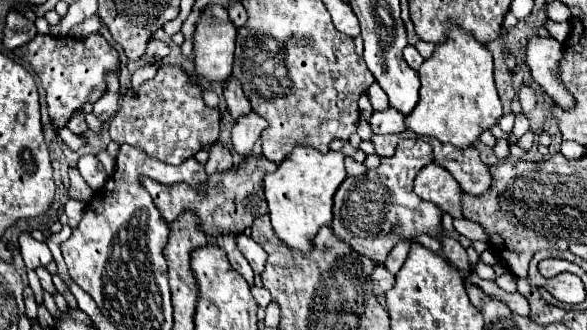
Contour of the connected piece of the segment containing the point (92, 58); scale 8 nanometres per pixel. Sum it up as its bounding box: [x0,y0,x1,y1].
[20,33,120,125]

